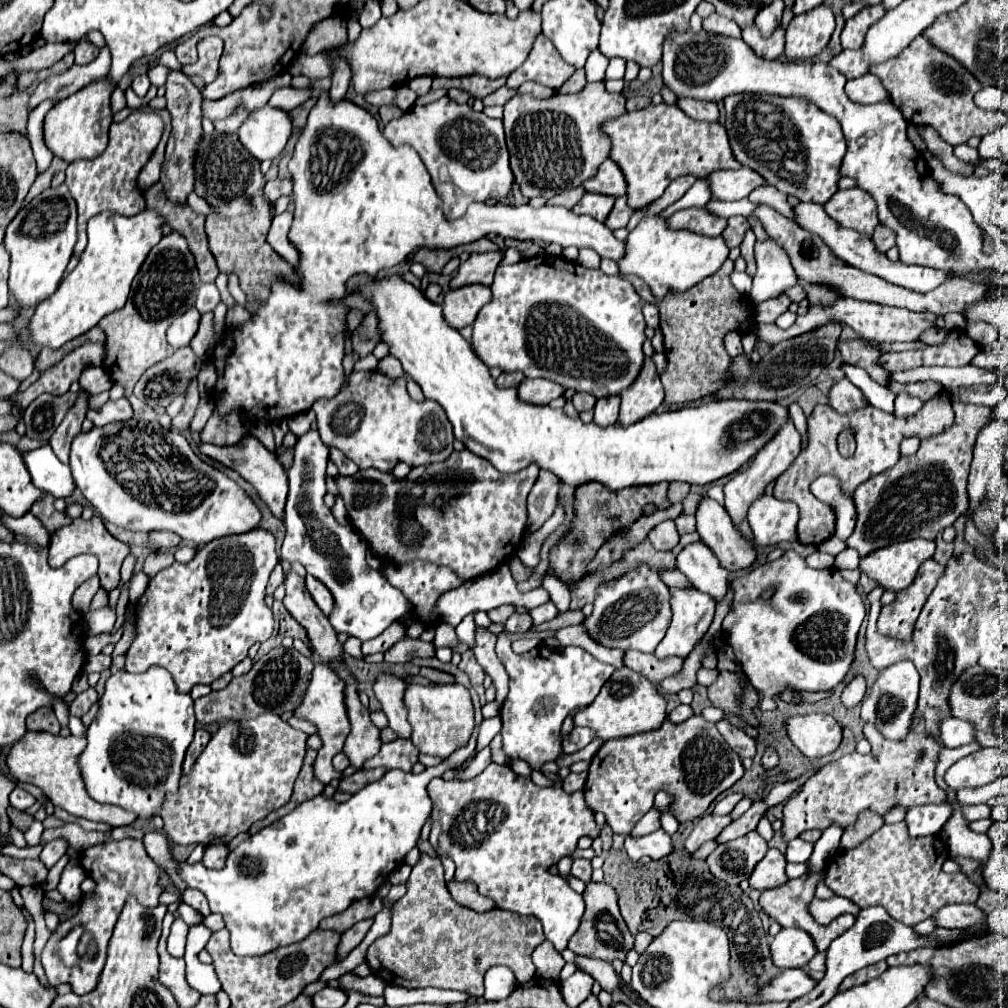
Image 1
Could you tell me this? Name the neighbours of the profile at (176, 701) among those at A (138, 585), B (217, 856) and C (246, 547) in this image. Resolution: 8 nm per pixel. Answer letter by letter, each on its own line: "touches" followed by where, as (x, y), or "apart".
A: apart
B: apart
C: touches (161, 668)

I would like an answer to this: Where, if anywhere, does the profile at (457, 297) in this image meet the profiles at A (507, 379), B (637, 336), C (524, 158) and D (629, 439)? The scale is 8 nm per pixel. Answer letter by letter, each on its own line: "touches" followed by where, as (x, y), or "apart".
A: apart
B: touches (483, 306)
C: apart
D: touches (447, 321)

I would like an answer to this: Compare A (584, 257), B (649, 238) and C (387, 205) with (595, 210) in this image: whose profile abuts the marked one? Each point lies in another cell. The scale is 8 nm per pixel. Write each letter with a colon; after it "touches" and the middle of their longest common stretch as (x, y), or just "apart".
A: apart
B: apart
C: touches (587, 215)

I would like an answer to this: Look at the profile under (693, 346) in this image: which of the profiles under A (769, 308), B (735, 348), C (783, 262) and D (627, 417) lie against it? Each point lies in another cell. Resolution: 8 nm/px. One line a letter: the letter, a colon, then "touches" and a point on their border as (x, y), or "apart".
A: touches (754, 314)
B: touches (724, 340)
C: touches (750, 300)
D: touches (662, 387)

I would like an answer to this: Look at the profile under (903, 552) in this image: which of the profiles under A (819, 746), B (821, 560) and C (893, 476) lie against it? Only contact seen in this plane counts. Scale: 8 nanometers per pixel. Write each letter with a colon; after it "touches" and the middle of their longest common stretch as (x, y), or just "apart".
A: apart
B: apart
C: touches (897, 543)

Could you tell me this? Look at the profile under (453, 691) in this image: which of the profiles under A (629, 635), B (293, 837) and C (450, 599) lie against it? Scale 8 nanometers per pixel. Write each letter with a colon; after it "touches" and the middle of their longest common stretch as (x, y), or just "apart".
A: apart
B: touches (463, 746)
C: apart

